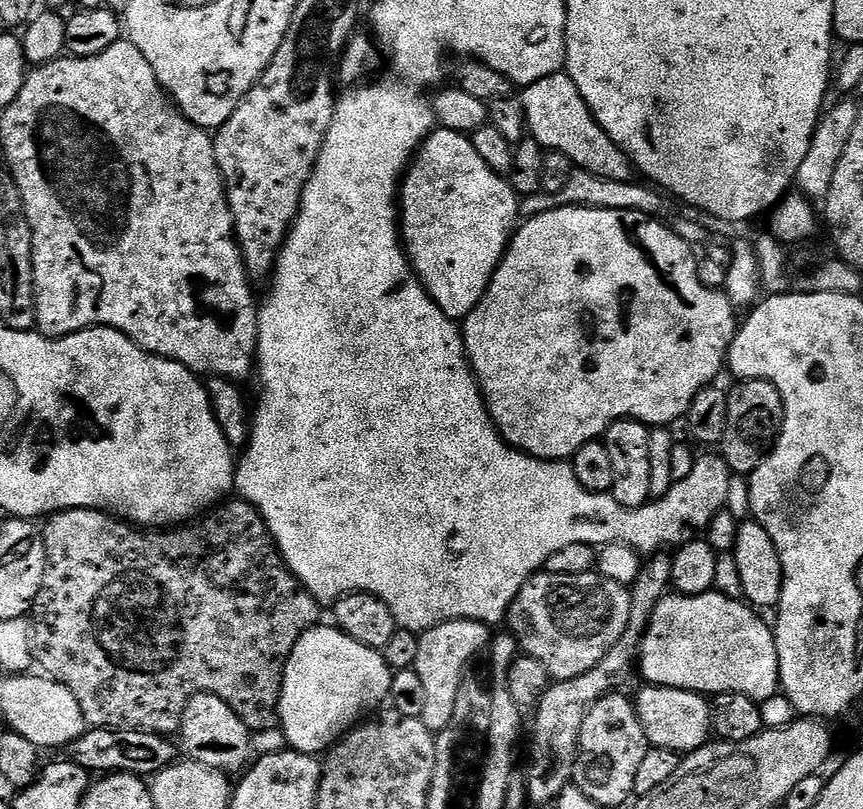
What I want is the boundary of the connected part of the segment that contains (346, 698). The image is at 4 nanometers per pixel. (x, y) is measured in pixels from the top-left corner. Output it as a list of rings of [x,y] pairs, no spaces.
[[[317,626],[306,630],[294,646],[290,658],[284,667],[284,681],[280,691],[278,709],[278,727],[288,739],[288,748],[300,752],[303,756],[319,757],[349,731],[361,719],[363,712],[376,708],[389,699],[392,690],[393,669],[384,661],[383,651],[362,646],[354,642],[345,632],[335,626]]]

